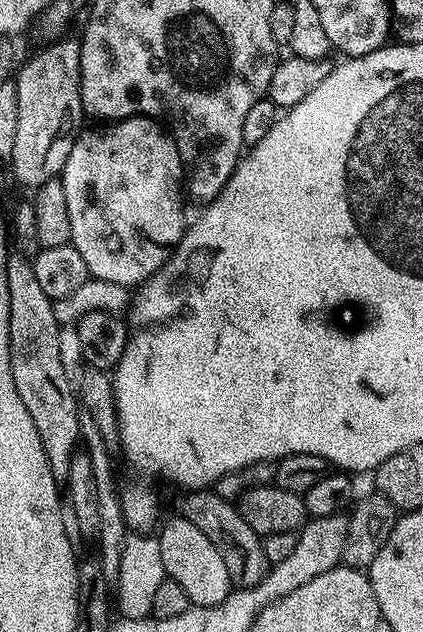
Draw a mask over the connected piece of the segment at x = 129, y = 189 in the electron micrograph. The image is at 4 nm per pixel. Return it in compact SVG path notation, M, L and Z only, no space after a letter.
M132 115L101 127L104 127L101 131L85 130L76 138L62 172L66 206L70 209L71 246L82 253L84 268L91 278L132 289L168 262L184 235L184 163L176 140L157 120L146 115Z

